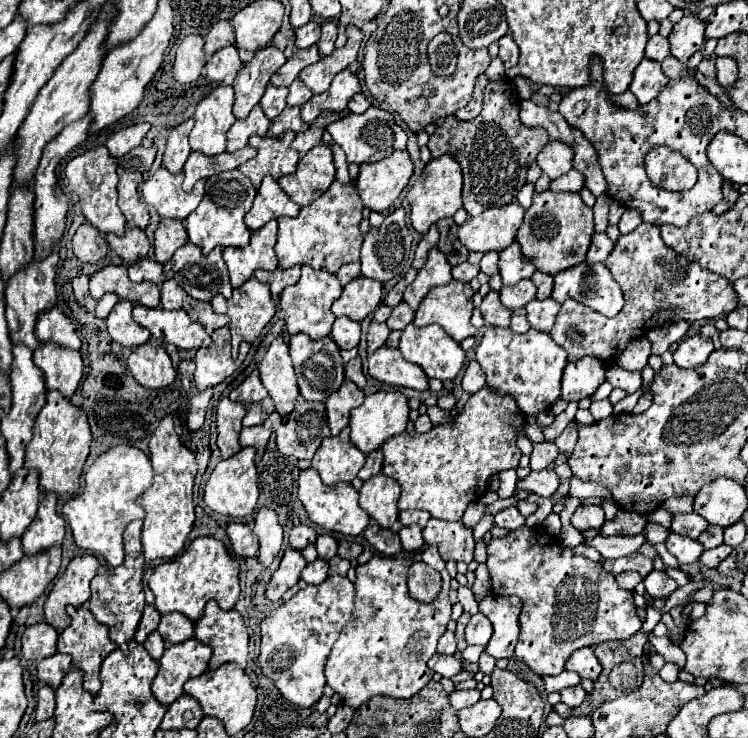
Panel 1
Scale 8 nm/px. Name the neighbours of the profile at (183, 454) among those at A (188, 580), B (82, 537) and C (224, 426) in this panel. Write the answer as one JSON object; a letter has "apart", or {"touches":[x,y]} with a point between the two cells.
{"A":{"touches":[174,556]},"B":{"touches":[149,487]},"C":"apart"}

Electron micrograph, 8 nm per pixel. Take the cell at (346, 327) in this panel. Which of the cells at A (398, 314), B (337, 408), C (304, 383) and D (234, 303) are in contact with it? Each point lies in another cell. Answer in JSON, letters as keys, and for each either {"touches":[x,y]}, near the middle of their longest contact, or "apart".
{"A":"apart","B":"apart","C":{"touches":[335,342]},"D":"apart"}

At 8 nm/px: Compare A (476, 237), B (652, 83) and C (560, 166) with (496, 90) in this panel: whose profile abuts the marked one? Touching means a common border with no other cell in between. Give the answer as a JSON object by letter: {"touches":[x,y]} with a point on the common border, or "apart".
{"A":{"touches":[494,207]},"B":"apart","C":{"touches":[540,150]}}

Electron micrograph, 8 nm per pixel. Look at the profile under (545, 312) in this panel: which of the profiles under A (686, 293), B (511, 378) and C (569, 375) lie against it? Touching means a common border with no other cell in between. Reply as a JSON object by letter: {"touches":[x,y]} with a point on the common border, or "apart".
{"A":{"touches":[555,318]},"B":{"touches":[539,330]},"C":"apart"}

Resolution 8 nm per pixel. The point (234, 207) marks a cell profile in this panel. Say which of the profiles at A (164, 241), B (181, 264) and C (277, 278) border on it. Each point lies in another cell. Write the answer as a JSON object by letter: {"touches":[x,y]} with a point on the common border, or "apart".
{"A":{"touches":[186,231]},"B":{"touches":[201,247]},"C":"apart"}

